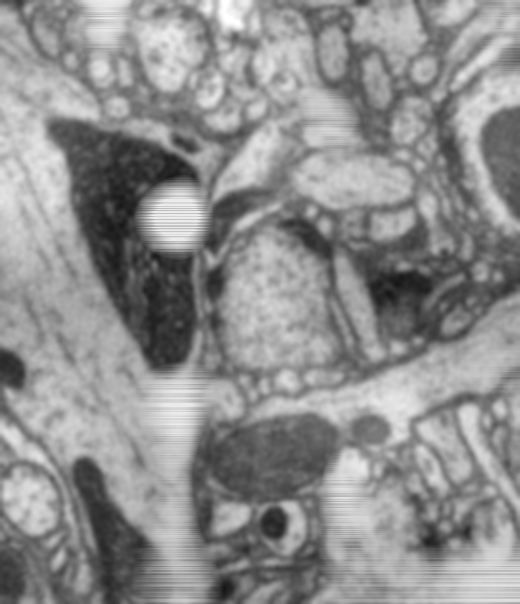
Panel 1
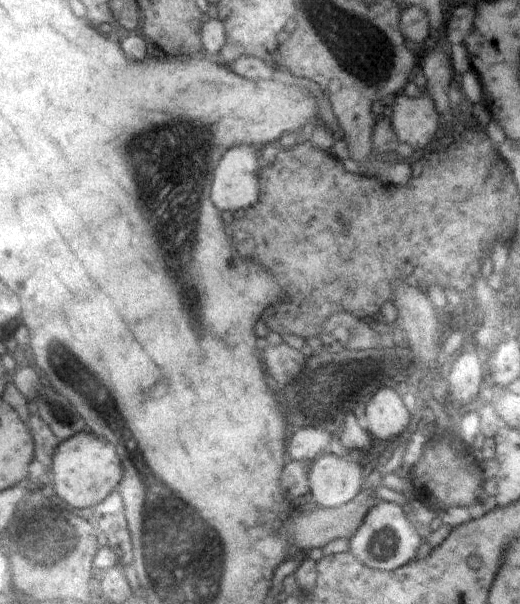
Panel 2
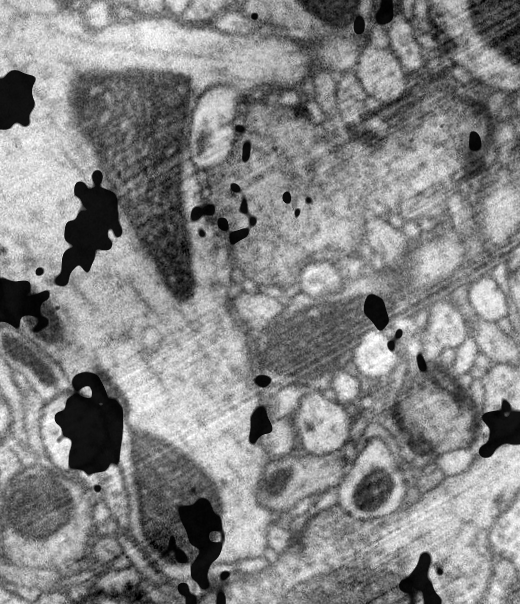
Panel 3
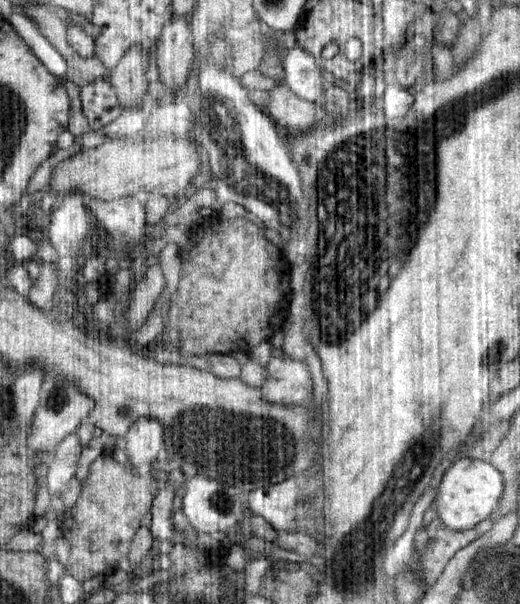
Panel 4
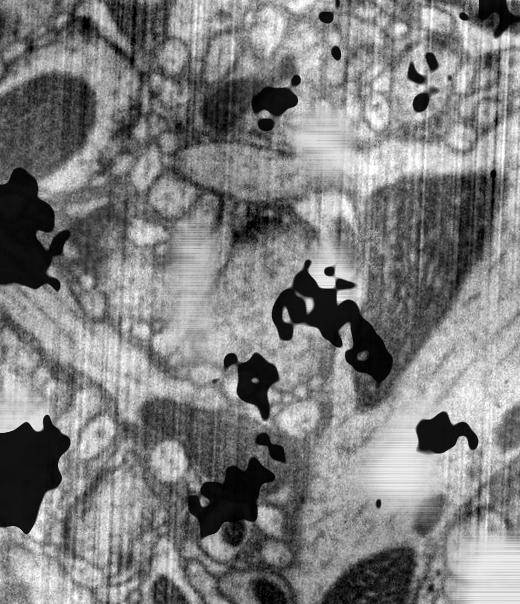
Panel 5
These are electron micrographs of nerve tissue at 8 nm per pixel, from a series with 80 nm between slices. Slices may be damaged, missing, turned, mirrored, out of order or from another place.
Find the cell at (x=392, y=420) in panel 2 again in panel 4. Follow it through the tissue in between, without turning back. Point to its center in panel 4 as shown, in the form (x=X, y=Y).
(x=143, y=443)

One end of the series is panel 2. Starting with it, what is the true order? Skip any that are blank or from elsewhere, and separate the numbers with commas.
2, 3, 5, 1, 4

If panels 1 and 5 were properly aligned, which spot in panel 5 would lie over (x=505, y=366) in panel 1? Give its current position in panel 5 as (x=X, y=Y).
(x=36, y=327)

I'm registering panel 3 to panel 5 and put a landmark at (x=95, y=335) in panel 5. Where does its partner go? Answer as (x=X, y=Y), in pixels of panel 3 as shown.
(x=455, y=227)

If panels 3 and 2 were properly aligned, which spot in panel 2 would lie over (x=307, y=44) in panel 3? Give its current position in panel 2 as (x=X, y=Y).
(x=340, y=96)

